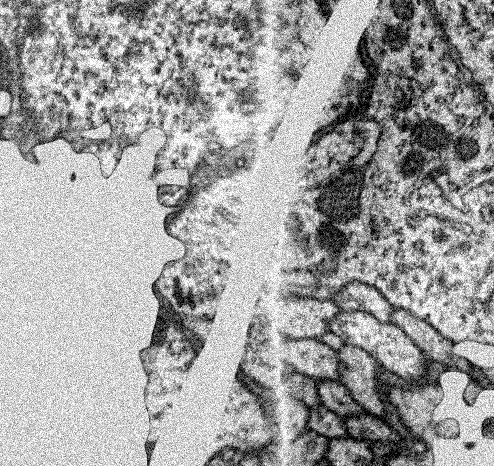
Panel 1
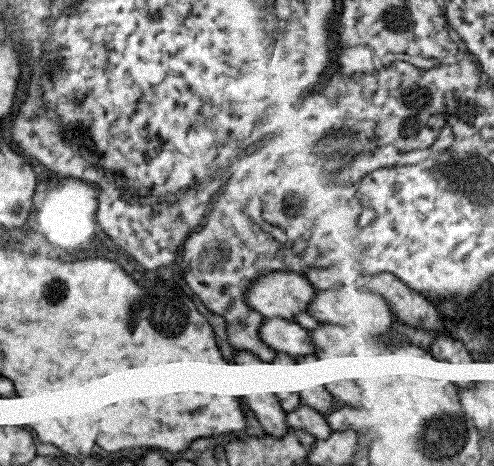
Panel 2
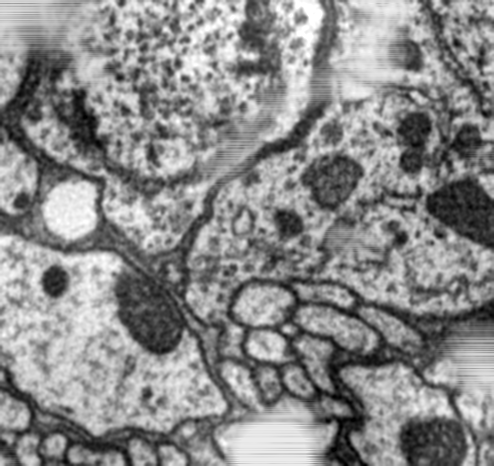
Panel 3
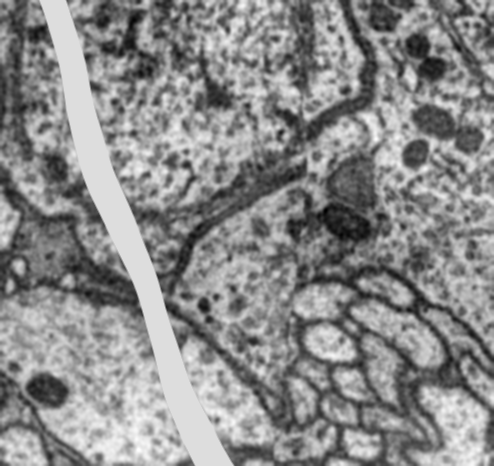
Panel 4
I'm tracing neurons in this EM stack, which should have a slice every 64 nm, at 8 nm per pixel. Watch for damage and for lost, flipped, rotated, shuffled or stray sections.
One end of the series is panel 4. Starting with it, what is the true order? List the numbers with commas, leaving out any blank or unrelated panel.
4, 1, 2, 3

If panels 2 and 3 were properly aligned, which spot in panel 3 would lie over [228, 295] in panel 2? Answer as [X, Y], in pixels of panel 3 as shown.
[220, 307]

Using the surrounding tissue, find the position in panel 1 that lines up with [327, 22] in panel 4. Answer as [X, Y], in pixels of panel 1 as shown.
[306, 24]

